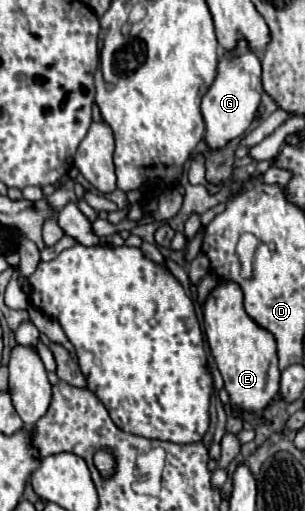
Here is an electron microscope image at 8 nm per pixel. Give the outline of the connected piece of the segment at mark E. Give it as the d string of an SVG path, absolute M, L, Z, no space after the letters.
M220 282L204 304L204 332L224 378L224 388L230 396L232 416L242 412L262 412L278 394L280 370L276 358L276 342L272 334L260 328L242 306L242 292L232 282Z

